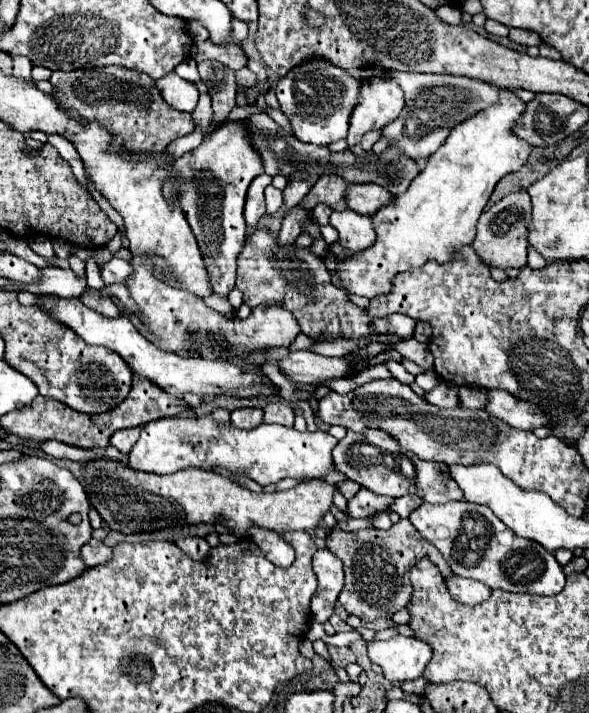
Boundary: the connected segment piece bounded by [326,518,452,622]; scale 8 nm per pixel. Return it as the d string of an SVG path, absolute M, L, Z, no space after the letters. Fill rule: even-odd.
M404 518L392 524L390 530L376 530L376 528L360 530L360 532L332 530L326 546L344 562L346 584L338 596L338 602L346 608L348 614L358 616L362 622L392 618L398 610L402 610L410 602L412 584L408 572L416 564L416 560L430 558L444 578L452 576L452 570L448 568L446 560L440 556L438 548L428 544Z

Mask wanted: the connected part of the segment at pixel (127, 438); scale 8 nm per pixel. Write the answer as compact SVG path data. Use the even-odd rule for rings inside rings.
M136 426L136 428L124 428L124 430L118 430L118 432L112 434L110 444L112 444L114 448L118 448L118 450L126 456L126 454L132 450L132 446L136 444L138 434L140 434L140 428L138 428L138 426Z

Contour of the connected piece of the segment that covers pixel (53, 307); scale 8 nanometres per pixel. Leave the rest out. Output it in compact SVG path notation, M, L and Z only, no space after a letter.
M44 296L40 306L46 308L48 312L52 312L52 316L56 316L56 320L60 320L68 328L72 328L84 342L100 344L100 346L106 346L106 348L114 350L116 354L120 354L120 358L130 366L134 376L140 376L140 378L154 382L166 394L172 394L172 396L186 396L186 394L222 396L222 394L226 394L226 396L242 396L242 398L244 396L258 396L258 394L264 394L264 396L274 394L272 388L264 386L260 368L250 368L248 372L244 372L232 364L200 360L196 356L184 358L178 354L162 352L154 344L150 344L126 316L120 316L116 320L108 320L108 318L92 312L90 308L86 308L76 298L66 300L66 298Z

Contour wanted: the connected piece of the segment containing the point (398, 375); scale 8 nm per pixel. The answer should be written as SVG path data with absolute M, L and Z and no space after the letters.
M393 360L386 362L388 369L392 372L392 376L403 384L410 385L414 382L414 376L407 372L401 363Z

